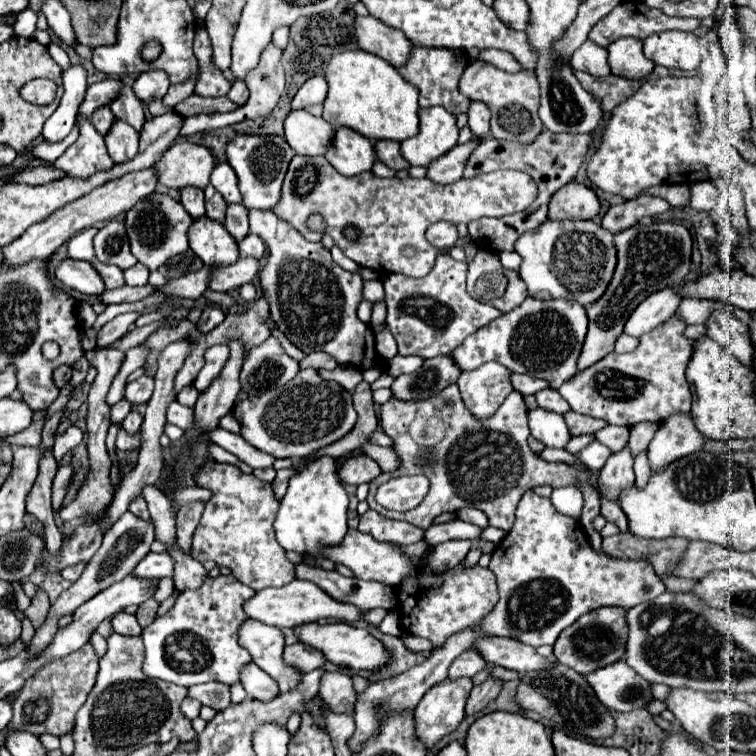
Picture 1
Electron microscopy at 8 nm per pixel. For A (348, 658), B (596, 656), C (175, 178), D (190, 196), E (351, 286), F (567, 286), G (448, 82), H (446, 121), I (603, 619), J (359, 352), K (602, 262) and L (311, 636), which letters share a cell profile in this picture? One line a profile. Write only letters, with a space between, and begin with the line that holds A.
A L
B I
C
D
E J
F K
G
H

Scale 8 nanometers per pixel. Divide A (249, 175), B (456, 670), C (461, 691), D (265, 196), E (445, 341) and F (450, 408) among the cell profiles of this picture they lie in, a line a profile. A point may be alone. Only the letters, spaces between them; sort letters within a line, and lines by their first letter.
A D
B
C
E
F

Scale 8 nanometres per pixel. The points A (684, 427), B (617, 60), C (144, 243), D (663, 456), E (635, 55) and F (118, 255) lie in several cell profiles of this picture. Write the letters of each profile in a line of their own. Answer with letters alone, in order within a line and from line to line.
A D
B E
C
F

